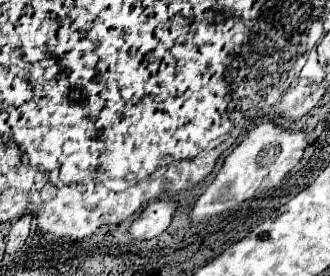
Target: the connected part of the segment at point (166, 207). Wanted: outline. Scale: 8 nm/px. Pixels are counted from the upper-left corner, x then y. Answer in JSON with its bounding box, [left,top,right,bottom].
[129,199,179,241]

